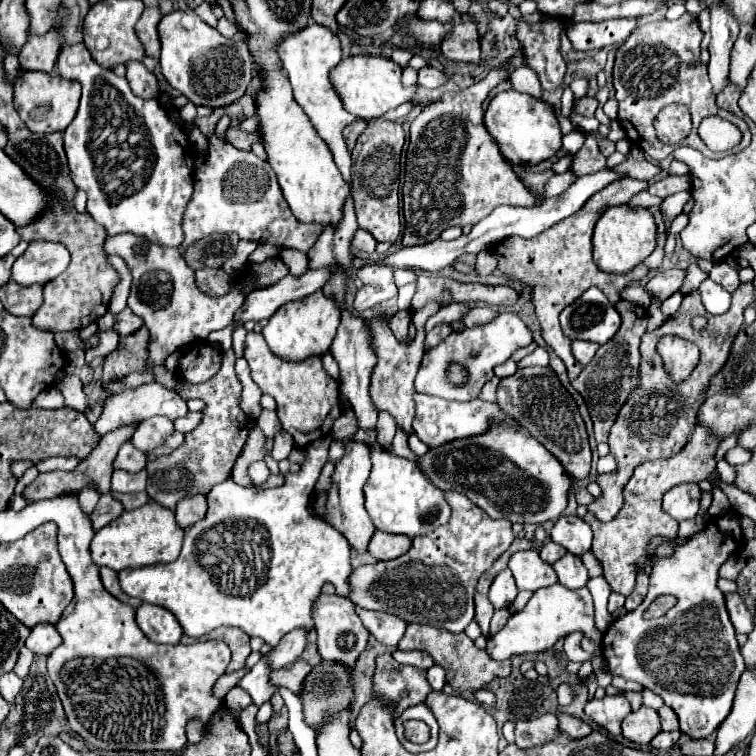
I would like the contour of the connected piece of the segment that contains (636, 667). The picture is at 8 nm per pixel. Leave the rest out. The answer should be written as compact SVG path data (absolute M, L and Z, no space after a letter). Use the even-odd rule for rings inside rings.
M724 512L720 516L710 518L708 526L690 538L682 540L674 548L670 556L658 556L656 548L662 544L672 544L678 538L664 538L664 536L654 536L648 546L648 562L652 564L650 570L650 588L644 598L644 602L628 612L622 618L616 618L602 640L602 654L606 660L606 670L612 676L622 676L626 680L634 680L642 684L644 688L652 690L658 694L664 704L668 704L680 718L680 730L688 734L690 738L706 738L710 736L730 714L732 700L736 694L736 684L740 680L740 674L744 672L744 660L740 656L740 648L736 642L736 632L730 622L724 594L716 586L718 582L718 568L728 560L728 556L736 554L738 548L742 546L742 524L740 524L740 514L738 512ZM660 594L672 594L678 598L678 602L660 618L646 620L642 612L648 608L648 604L660 596Z

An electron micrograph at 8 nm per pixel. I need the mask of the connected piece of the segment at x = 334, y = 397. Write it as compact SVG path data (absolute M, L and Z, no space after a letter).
M248 332L246 336L246 348L244 348L244 358L250 364L252 370L252 380L260 386L264 394L270 394L278 408L278 420L282 424L282 430L294 436L294 442L298 448L306 448L310 442L320 440L322 434L322 424L328 418L326 426L326 436L332 430L334 420L342 414L340 406L340 384L332 376L328 376L320 364L318 356L310 356L300 362L286 362L280 356L276 356L262 334L258 332Z

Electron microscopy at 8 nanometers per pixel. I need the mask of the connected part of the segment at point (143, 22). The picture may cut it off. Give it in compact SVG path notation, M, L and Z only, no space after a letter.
M146 8L142 18L136 24L136 34L144 46L146 56L156 58L156 60L160 58L160 40L158 40L158 32L156 32L160 18L162 18L162 14L158 8Z

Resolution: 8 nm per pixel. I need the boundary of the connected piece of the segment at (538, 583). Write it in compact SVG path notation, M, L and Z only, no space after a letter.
M536 550L516 552L510 558L508 568L512 570L512 576L516 580L518 590L534 592L536 588L544 588L544 586L550 586L550 584L558 582L552 566L546 564Z

